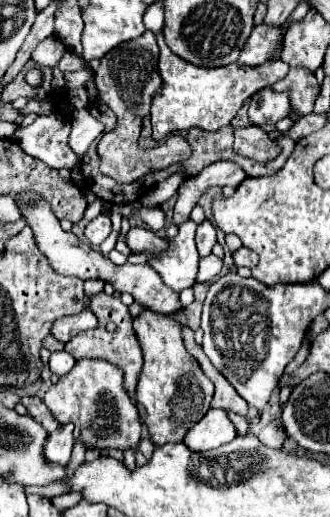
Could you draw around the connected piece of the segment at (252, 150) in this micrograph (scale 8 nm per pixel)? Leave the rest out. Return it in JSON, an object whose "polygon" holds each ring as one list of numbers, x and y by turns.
{"polygon":[[257,125,233,127,233,133,235,133,233,149,243,157,255,161,269,161,275,157,275,153,279,153,273,139,269,139,269,135]]}

